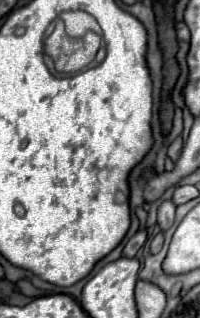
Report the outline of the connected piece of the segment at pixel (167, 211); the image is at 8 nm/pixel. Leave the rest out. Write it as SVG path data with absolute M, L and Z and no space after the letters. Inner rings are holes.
M163 201L159 205L159 213L157 213L157 225L161 227L161 231L167 231L173 225L175 219L175 205L173 201Z

